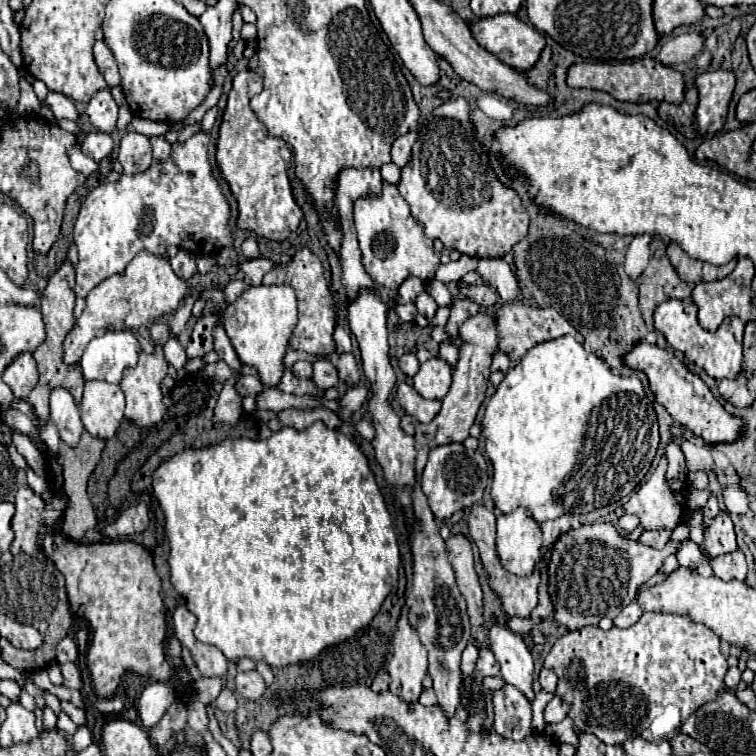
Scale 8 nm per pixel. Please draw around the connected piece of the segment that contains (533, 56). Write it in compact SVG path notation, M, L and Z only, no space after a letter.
M494 14L494 16L486 16L486 18L474 18L470 22L470 30L482 48L486 48L500 62L504 62L516 70L530 70L536 64L542 48L546 46L544 36L534 26L528 26L522 20L518 20L514 14Z

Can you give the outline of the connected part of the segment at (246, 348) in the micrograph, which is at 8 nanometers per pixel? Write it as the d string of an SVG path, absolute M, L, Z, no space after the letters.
M252 286L224 312L226 334L242 364L256 368L264 386L278 386L284 374L284 354L296 326L296 296L290 286Z

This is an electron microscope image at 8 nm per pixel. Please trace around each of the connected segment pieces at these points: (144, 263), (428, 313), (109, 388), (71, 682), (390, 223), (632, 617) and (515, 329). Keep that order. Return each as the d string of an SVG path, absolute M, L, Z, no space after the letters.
M140 252L128 264L122 276L114 274L106 278L86 296L86 310L76 320L74 328L68 332L64 340L64 362L70 366L78 364L88 342L104 332L126 330L126 328L136 330L144 324L154 322L164 314L174 312L180 306L180 302L186 298L186 292L188 292L188 284L174 274L168 260L156 258L154 254L148 252Z
M424 292L424 294L420 294L420 296L418 296L415 306L419 314L422 314L429 319L435 315L438 308L438 304L434 302L434 298L432 298L432 296L427 292Z
M86 382L80 402L84 428L94 438L112 438L124 416L124 394L118 384Z
M64 662L60 664L60 670L62 670L62 676L64 676L64 684L66 688L80 688L82 686L82 678L80 678L80 672L78 672L78 666L74 662Z
M384 182L384 188L382 188L382 196L380 198L360 198L360 202L356 202L354 222L356 222L356 232L358 232L358 242L360 242L364 266L368 270L368 274L376 282L380 282L384 288L398 290L398 286L408 276L416 276L422 282L430 282L434 278L434 274L436 274L436 270L440 266L440 252L434 250L434 244L432 244L430 238L426 238L424 228L412 218L408 202L400 196L400 192L398 192L398 188L394 184L386 184Z
M634 600L634 602L630 602L630 604L614 618L614 626L618 626L618 628L628 628L628 626L636 624L636 622L640 620L640 616L642 616L642 608L640 608L638 602Z
M504 304L496 312L496 322L500 330L500 346L498 352L506 352L512 362L518 362L532 346L544 342L544 340L554 340L564 334L572 334L578 342L582 342L582 336L570 326L568 320L564 320L556 310L552 308L532 308L526 304Z

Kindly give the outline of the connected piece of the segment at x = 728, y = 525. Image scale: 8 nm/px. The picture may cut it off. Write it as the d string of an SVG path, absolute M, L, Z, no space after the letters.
M726 512L718 514L714 518L714 524L706 528L706 540L702 542L702 546L704 546L704 552L712 558L720 556L720 554L730 554L738 548L734 524Z

